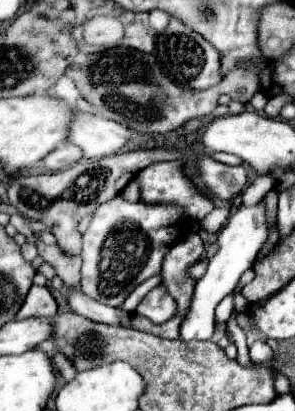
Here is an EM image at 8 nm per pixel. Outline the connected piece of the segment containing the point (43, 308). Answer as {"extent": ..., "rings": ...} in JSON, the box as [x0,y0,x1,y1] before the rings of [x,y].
{"extent":[16,285,58,319],"rings":[[[32,285],[20,313],[16,315],[16,319],[28,319],[28,317],[40,317],[40,315],[42,317],[54,317],[56,309],[58,307],[56,307],[56,301],[54,301],[50,289]]]}

